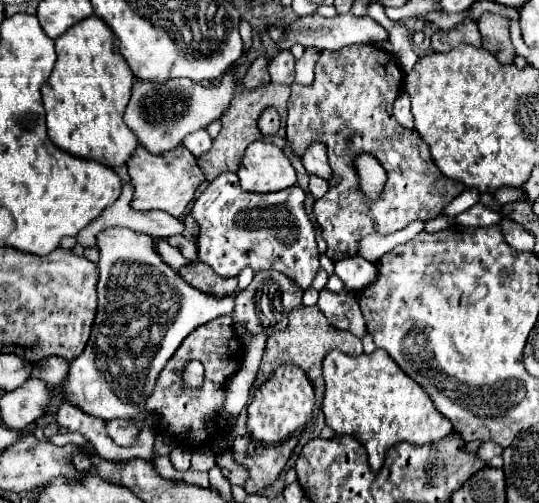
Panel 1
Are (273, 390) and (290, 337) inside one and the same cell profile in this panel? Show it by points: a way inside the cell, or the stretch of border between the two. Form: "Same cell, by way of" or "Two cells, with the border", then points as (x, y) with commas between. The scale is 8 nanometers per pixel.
Two cells, with the border (253, 395), (281, 366), (296, 366), (304, 371), (309, 382), (312, 384), (315, 395), (314, 407)

